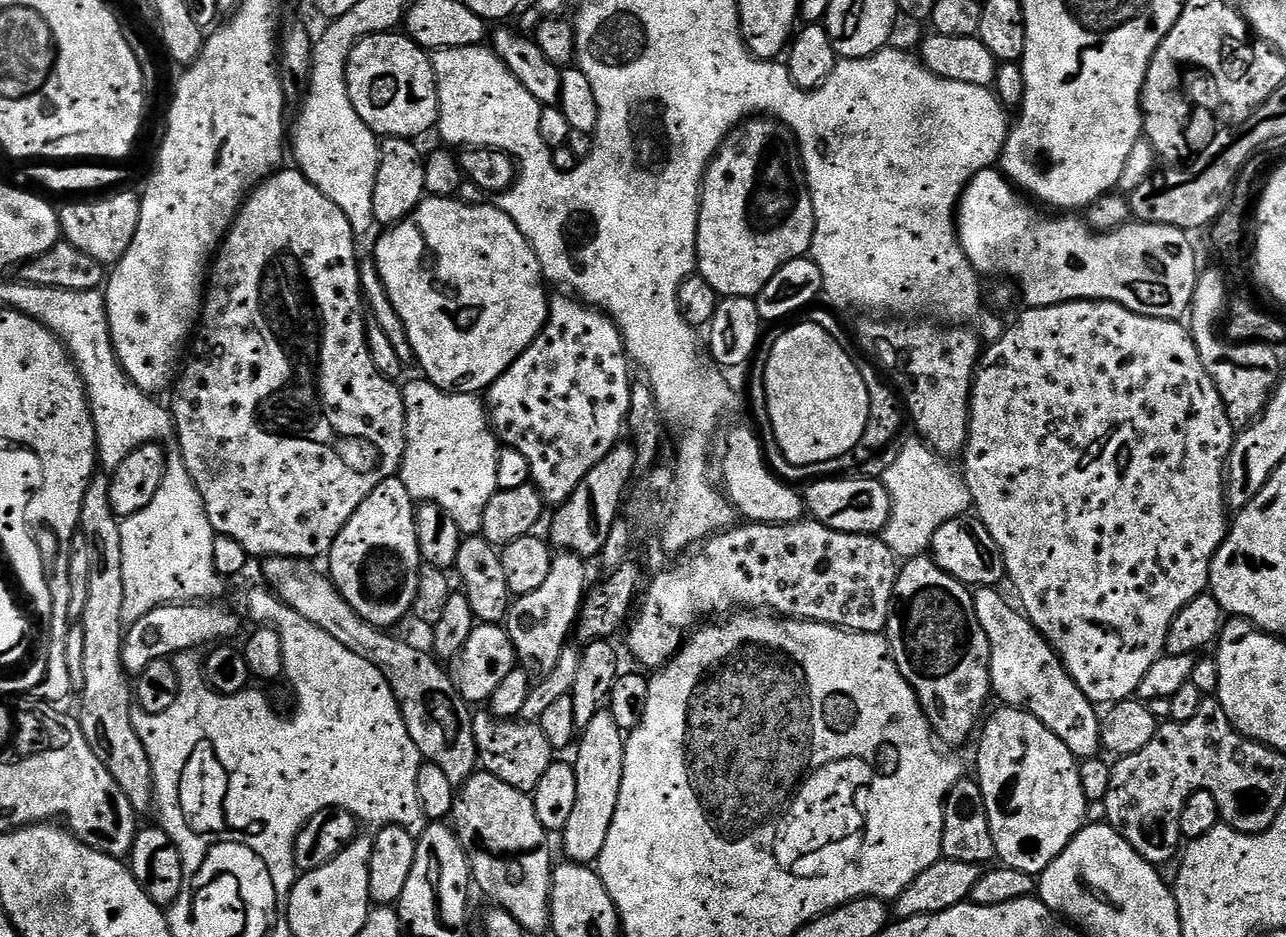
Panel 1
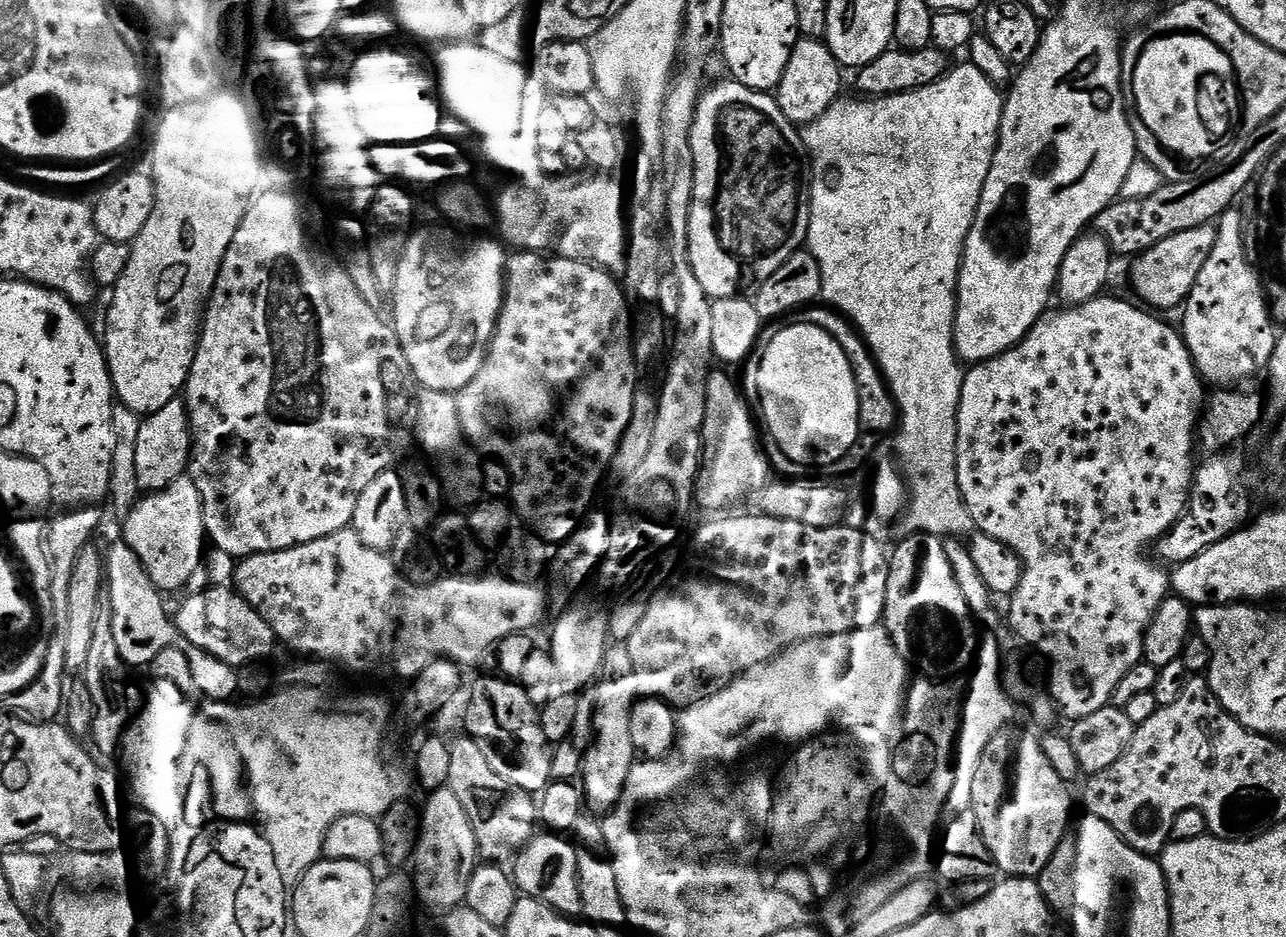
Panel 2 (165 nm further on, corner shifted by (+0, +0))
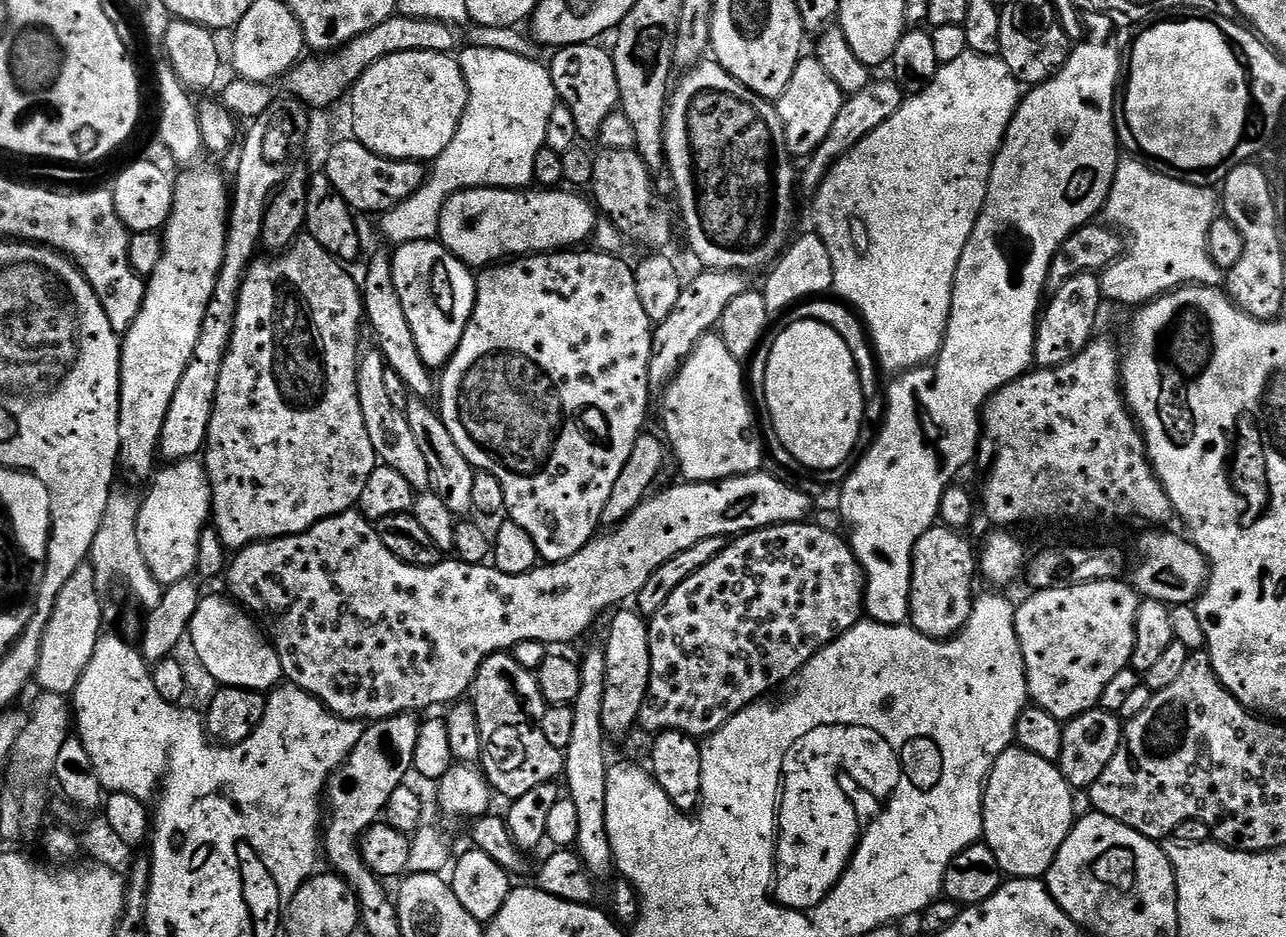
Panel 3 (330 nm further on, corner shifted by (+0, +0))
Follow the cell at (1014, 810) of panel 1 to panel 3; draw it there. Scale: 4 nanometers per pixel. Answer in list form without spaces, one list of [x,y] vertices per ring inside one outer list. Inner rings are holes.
[[[1015,746],[997,758],[984,785],[982,840],[994,858],[998,858],[1001,872],[1012,878],[1031,880],[1050,870],[1062,842],[1066,842],[1078,819],[1072,795],[1074,789],[1051,760]]]

